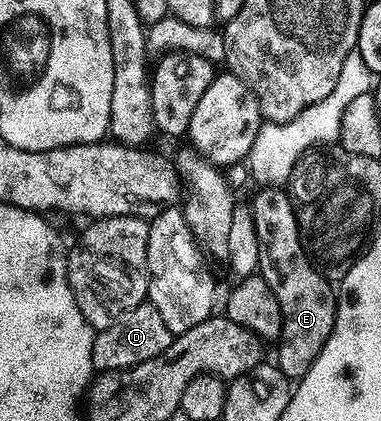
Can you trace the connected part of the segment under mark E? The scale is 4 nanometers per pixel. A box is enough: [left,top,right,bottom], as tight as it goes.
[248,186,338,380]

